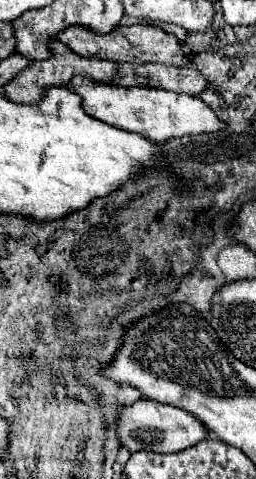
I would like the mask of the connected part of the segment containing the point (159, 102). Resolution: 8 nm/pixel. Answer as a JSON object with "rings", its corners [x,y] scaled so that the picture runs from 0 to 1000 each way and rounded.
{"rings":[[[293,159],[293,167],[262,184],[293,188],[293,196],[324,205],[324,230],[348,242],[496,276],[543,276],[590,288],[598,296],[652,296],[668,288],[707,288],[730,280],[816,280],[879,267],[879,255],[848,246],[832,225],[809,221],[770,200],[652,192],[621,184],[559,184],[559,180],[527,184],[434,180],[332,159]]]}

